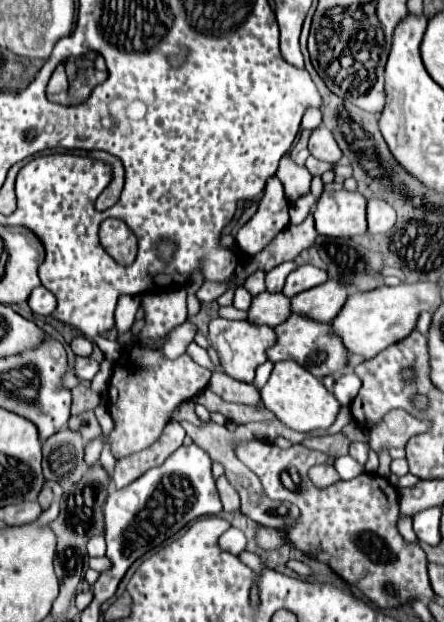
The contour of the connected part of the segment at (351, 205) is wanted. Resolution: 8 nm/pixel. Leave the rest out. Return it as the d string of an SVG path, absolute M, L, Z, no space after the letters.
M323 190L313 210L315 228L321 236L351 238L357 234L365 234L365 206L367 200L359 192Z

